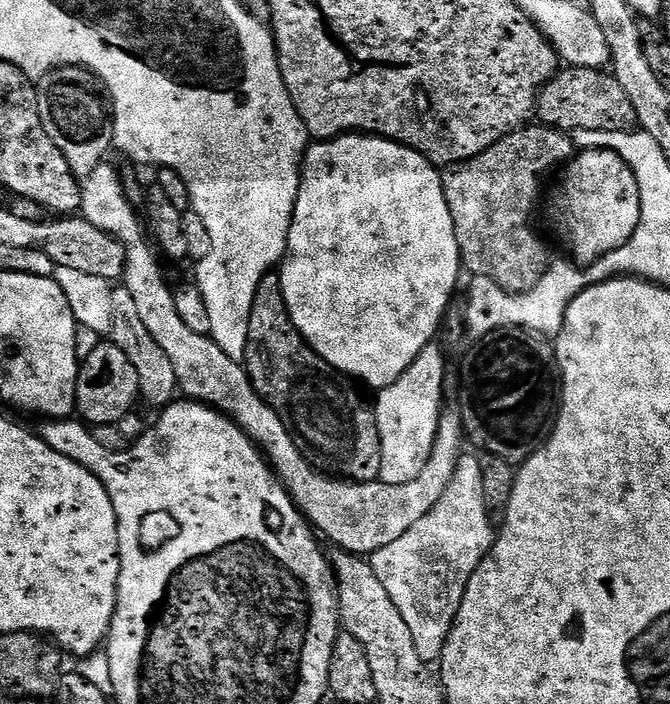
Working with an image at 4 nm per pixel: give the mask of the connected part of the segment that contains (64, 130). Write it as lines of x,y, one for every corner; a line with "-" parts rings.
56,68
44,79
39,81
36,89
38,98
38,114
42,118
42,126
46,134
62,150
66,162
70,162
70,170
76,179
83,182
100,164
105,163
108,151
113,151
116,135
114,134
114,120
112,119
112,98
108,95
108,87
95,76
89,68

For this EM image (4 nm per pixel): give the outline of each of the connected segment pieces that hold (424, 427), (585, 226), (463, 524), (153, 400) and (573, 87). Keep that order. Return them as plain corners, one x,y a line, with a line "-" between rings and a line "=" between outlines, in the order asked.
436,342
426,345
412,365
393,384
379,389
380,397
375,397
378,434
382,438
380,480
385,484
401,484
418,478
430,458
430,450
434,450
440,413
445,407
444,352
438,345
=
605,148
577,151
563,172
564,181
556,200
560,207
560,232
572,251
571,259
587,266
618,250
634,234
640,221
638,178
631,164
=
479,455
461,456
450,486
446,486
446,494
438,498
430,514
414,522
398,542
390,542
390,546
371,553
374,574
378,574
383,588
390,593
390,602
398,606
402,618
410,622
455,620
474,570
478,570
492,549
494,520
488,515
486,494
482,492
480,461
=
123,286
113,287
112,302
114,314
108,331
110,342
114,346
118,346
118,350
122,350
122,354
126,354
126,358
130,358
134,370
138,370
138,386
143,403
148,403
150,407
156,408
155,410
163,410
178,396
174,366
166,354
166,350
162,350
162,346
158,346
158,342
154,342
154,338
150,338
150,330
146,330
146,326
142,323
142,317
140,317
138,306
134,303
130,290
126,290
=
565,67
557,71
536,97
535,115
540,116
541,125
555,128
565,134
577,132
579,128
606,130
607,132
634,132
638,125
634,106
626,98
626,90
618,86
618,78
611,71
598,68

